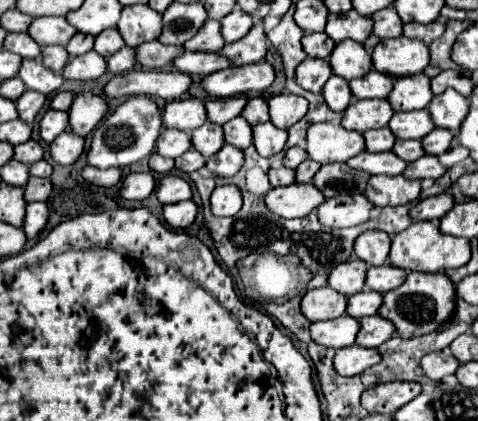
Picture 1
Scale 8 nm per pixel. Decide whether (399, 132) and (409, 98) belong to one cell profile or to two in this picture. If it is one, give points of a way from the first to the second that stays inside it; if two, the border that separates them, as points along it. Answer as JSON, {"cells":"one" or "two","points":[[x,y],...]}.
{"cells":"two","points":[[395,113],[412,110],[423,110],[424,108],[429,109]]}

